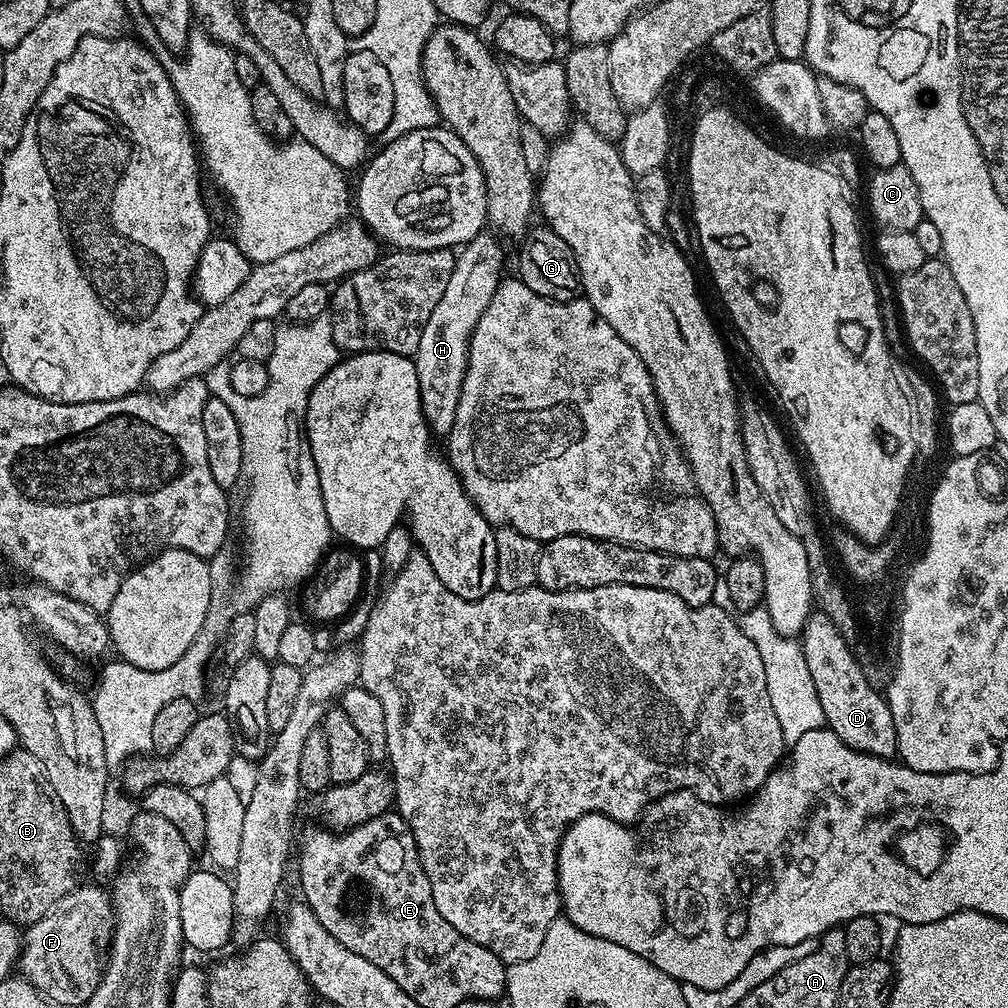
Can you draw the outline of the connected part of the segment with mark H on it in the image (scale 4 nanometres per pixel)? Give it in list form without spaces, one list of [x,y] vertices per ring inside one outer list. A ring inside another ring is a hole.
[[[483,232],[461,247],[456,255],[454,271],[446,284],[446,291],[427,319],[418,342],[418,350],[413,356],[423,416],[433,435],[440,438],[447,437],[453,428],[462,382],[465,381],[469,340],[474,326],[485,313],[502,279],[504,250],[495,238],[498,239],[493,233]]]

